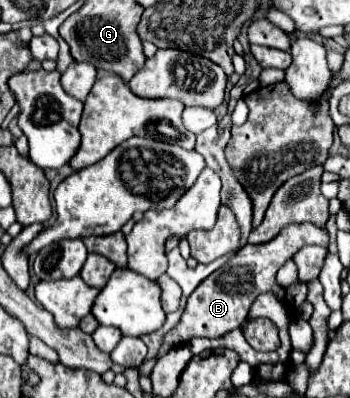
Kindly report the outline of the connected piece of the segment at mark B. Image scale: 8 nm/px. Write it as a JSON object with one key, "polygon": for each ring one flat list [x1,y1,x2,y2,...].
{"polygon":[[314,223,286,225,278,233,278,237,274,237,272,241,262,243,262,245,246,243,234,257,230,257,230,261,226,265,222,265,218,271,214,271,210,277,206,277,194,289,194,293,188,297,180,323,170,333,166,333,160,355,164,355,172,347,184,345,192,337,220,337,232,329,242,329,244,335,248,337,248,343,256,351,276,351,278,327,274,327,274,323,270,323,268,319,250,319,248,317,250,305,254,303,254,299,260,293,270,291,276,285,274,283,276,271,288,259,292,259,302,247,306,247,306,245,328,247,328,243,330,243,330,235,328,235,326,227,318,227]]}

